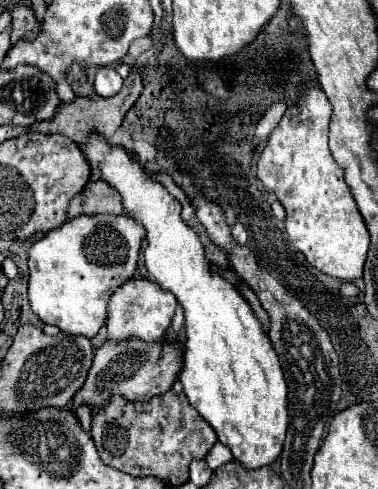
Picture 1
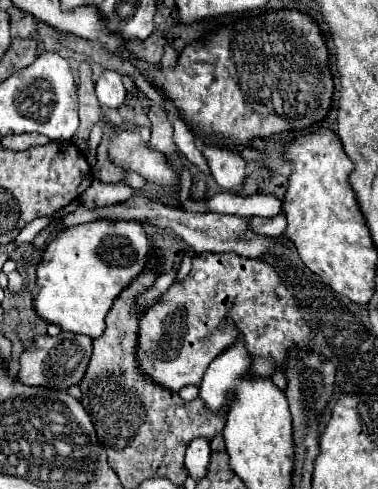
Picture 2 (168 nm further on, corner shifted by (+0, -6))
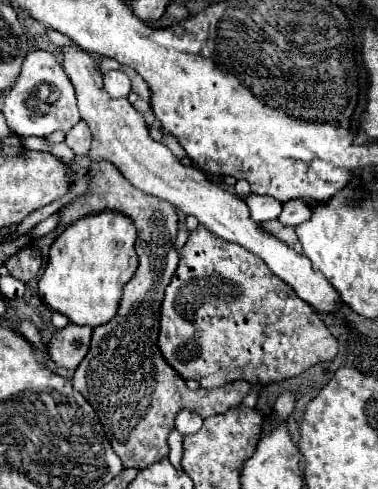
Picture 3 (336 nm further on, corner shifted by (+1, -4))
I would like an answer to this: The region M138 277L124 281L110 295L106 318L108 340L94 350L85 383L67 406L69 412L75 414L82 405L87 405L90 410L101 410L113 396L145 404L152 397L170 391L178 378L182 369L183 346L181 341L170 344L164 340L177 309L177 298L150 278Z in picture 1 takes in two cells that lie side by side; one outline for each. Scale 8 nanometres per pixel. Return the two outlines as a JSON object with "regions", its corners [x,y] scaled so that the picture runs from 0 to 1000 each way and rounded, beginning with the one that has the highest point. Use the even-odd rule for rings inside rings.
{"regions":[[[[378,564],[381,571],[365,571],[365,566],[328,575],[286,611],[280,671],[286,695],[302,703],[354,693],[384,695],[386,703],[413,703],[434,695],[442,675],[452,669],[468,632],[468,609],[450,595],[426,591],[397,569]]],[[[354,693],[302,703],[283,695],[249,716],[243,746],[225,783],[204,798],[177,834],[196,847],[217,828],[230,828],[238,838],[267,838],[299,810],[357,826],[384,826],[402,812],[455,796],[481,755],[481,722],[479,697],[450,703],[447,697],[429,695],[413,703],[386,703],[384,695]]]]}

